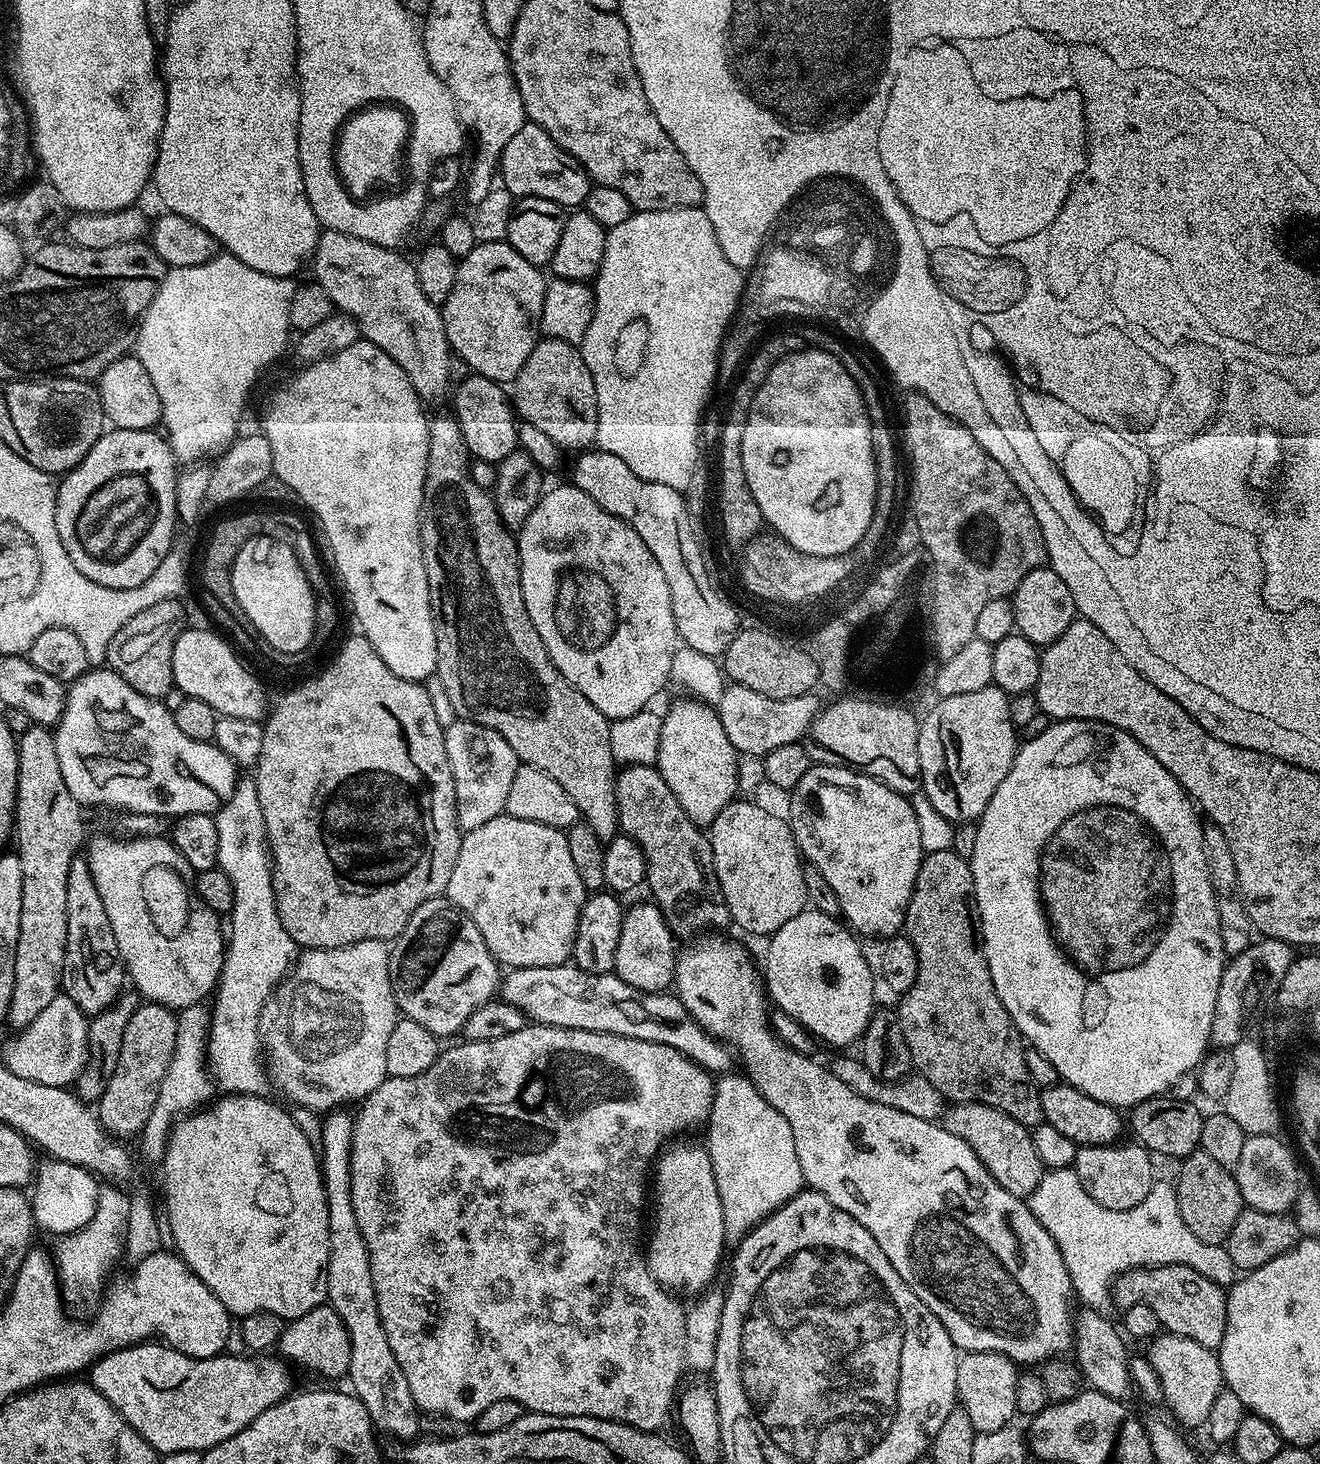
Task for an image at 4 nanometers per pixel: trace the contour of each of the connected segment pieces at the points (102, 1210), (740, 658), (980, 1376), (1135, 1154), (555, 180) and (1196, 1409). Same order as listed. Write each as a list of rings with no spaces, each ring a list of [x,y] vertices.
[[[104,1187],[99,1189],[96,1213],[94,1218],[90,1218],[88,1225],[55,1241],[54,1263],[65,1297],[81,1296],[84,1300],[95,1301],[101,1295],[106,1281],[113,1275],[112,1267],[124,1256],[124,1231],[126,1218],[130,1215],[130,1196],[127,1191],[124,1193],[120,1189],[123,1187]]]
[[[748,628],[737,631],[736,637],[730,642],[728,649],[722,657],[722,671],[731,683],[746,686],[746,690],[754,690],[758,694],[766,694],[766,698],[798,698],[807,696],[817,687],[819,681],[819,670],[810,654],[804,652],[803,647],[795,648],[784,640],[779,640],[772,632],[763,632],[760,628]]]
[[[964,1352],[956,1361],[956,1394],[959,1407],[970,1414],[970,1422],[977,1432],[1002,1430],[1009,1427],[1011,1416],[1017,1415],[1014,1406],[1014,1386],[1018,1366],[1010,1358],[997,1352]]]
[[[1117,1142],[1114,1144],[1085,1144],[1077,1147],[1074,1165],[1086,1194],[1106,1206],[1106,1210],[1130,1210],[1150,1194],[1154,1183],[1152,1160],[1148,1149],[1135,1142]]]
[[[531,122],[524,123],[522,130],[506,142],[500,155],[498,176],[502,187],[514,198],[546,198],[546,202],[558,202],[565,210],[579,209],[594,187],[578,158],[566,154],[566,150],[542,130],[542,126]]]
[[[1173,1332],[1153,1336],[1147,1348],[1146,1357],[1161,1383],[1163,1403],[1168,1403],[1169,1410],[1176,1415],[1175,1423],[1203,1429],[1210,1418],[1210,1406],[1214,1406],[1218,1394],[1225,1387],[1219,1355],[1213,1349],[1202,1346],[1202,1342],[1194,1342],[1194,1338]]]

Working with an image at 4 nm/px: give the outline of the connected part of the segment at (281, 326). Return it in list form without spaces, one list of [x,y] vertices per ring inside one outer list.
[[[217,254],[210,262],[202,262],[202,266],[182,266],[181,268],[169,268],[164,276],[164,281],[160,283],[156,297],[150,302],[150,306],[144,311],[144,317],[140,320],[140,326],[136,334],[134,345],[134,355],[146,366],[146,374],[150,374],[150,382],[154,382],[154,390],[158,390],[158,398],[162,402],[163,431],[166,439],[172,446],[172,452],[176,455],[177,461],[192,460],[188,462],[200,462],[207,452],[224,450],[236,440],[238,431],[236,427],[240,424],[240,415],[244,412],[244,403],[248,400],[248,395],[252,392],[252,387],[256,384],[256,379],[260,376],[263,368],[268,368],[284,352],[284,347],[289,347],[290,336],[288,332],[292,328],[290,322],[290,301],[294,299],[294,294],[298,287],[295,279],[287,276],[271,276],[262,274],[262,270],[250,270],[246,262],[227,254]]]

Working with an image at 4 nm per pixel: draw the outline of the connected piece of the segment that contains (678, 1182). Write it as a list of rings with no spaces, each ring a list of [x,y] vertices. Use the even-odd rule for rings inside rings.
[[[669,1143],[654,1164],[656,1213],[652,1216],[652,1237],[646,1240],[646,1259],[648,1273],[660,1283],[662,1288],[681,1297],[692,1295],[695,1297],[711,1285],[708,1283],[715,1278],[716,1267],[720,1264],[720,1255],[726,1247],[722,1202],[718,1198],[718,1188],[714,1182],[714,1166],[710,1162],[707,1147],[703,1143],[676,1143]]]

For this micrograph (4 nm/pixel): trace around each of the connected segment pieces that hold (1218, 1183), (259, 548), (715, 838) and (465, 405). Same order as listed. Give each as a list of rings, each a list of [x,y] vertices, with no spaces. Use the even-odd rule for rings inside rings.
[[[1202,1150],[1184,1157],[1178,1168],[1180,1173],[1174,1177],[1174,1183],[1182,1222],[1190,1226],[1194,1238],[1207,1244],[1224,1244],[1230,1230],[1234,1230],[1234,1222],[1238,1222],[1238,1214],[1246,1207],[1235,1175],[1229,1169],[1218,1166],[1217,1160]]]
[[[272,534],[255,536],[250,538],[238,550],[232,567],[232,585],[234,586],[234,598],[238,606],[246,614],[248,624],[256,627],[256,632],[269,644],[268,648],[273,652],[302,652],[306,650],[315,632],[315,604],[317,597],[312,596],[312,584],[296,557],[297,549],[283,538],[277,538]]]
[[[737,798],[727,804],[710,825],[712,857],[718,886],[733,925],[756,936],[771,937],[790,918],[805,911],[806,882],[802,878],[802,853],[792,837],[788,820],[766,814],[758,803]]]
[[[473,374],[466,378],[466,382],[455,385],[450,396],[453,408],[451,411],[462,430],[462,438],[468,447],[469,457],[495,465],[499,464],[502,458],[506,458],[506,454],[517,451],[518,448],[518,416],[514,411],[513,401],[506,388],[504,392],[504,388],[503,383]]]

